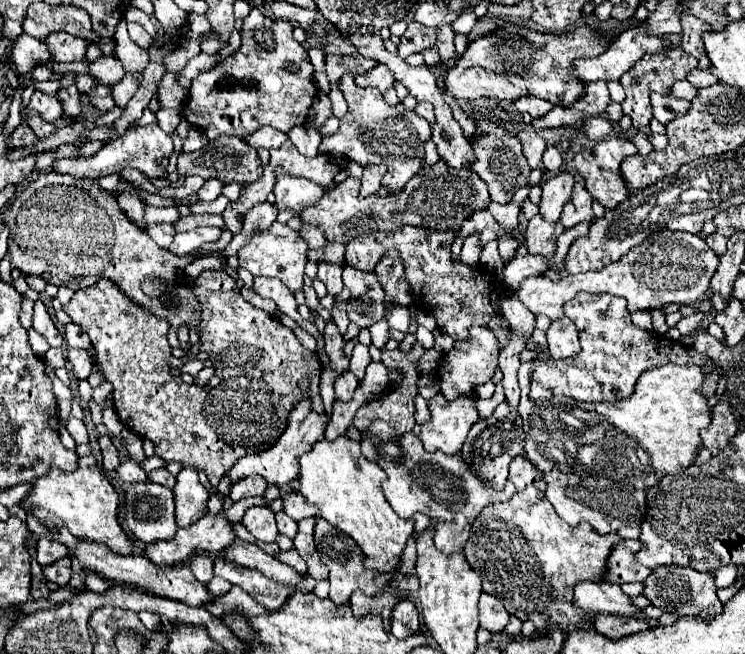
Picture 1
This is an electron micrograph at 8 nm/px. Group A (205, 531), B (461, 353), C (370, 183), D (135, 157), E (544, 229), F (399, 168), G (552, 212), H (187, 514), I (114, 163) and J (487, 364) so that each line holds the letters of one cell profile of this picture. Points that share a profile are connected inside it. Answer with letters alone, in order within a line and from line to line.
A
B J
C
D I
E
F
G
H

